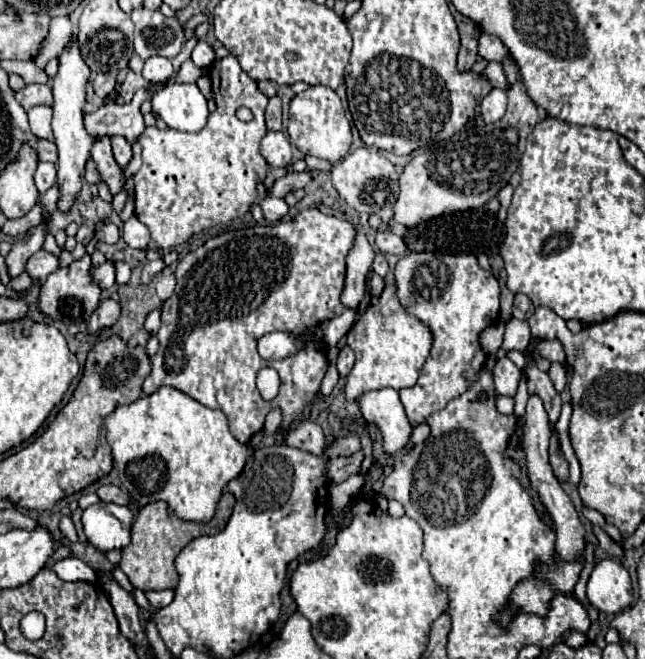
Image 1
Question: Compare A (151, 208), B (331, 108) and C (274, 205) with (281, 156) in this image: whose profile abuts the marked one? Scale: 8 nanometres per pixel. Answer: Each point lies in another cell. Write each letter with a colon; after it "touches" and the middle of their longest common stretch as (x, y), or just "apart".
A: touches (261, 152)
B: touches (290, 142)
C: apart

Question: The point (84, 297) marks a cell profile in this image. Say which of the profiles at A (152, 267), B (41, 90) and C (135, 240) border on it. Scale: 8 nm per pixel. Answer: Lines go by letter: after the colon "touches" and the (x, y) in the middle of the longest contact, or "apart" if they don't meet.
A: apart
B: apart
C: apart

